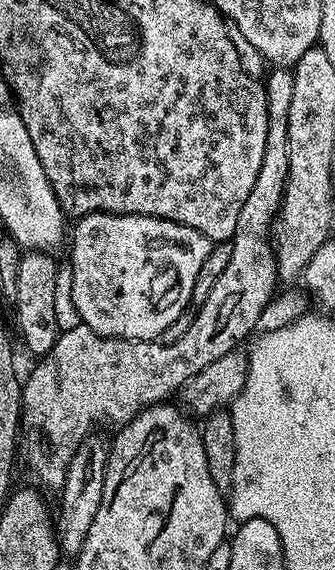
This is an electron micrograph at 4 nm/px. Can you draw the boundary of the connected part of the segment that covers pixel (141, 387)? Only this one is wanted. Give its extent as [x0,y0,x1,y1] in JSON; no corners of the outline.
[18,68,294,488]

